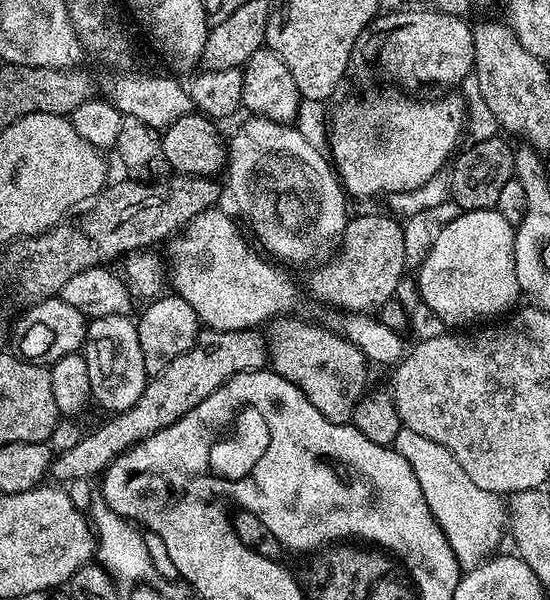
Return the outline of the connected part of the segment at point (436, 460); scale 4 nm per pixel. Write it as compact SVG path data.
M401 427L396 436L394 447L406 462L410 462L410 468L414 470L414 476L418 478L418 484L422 486L422 494L446 538L450 542L450 550L458 558L461 569L476 568L479 564L493 555L500 544L500 539L506 536L506 504L501 493L482 490L462 466L438 442L430 438L422 438L414 430Z

